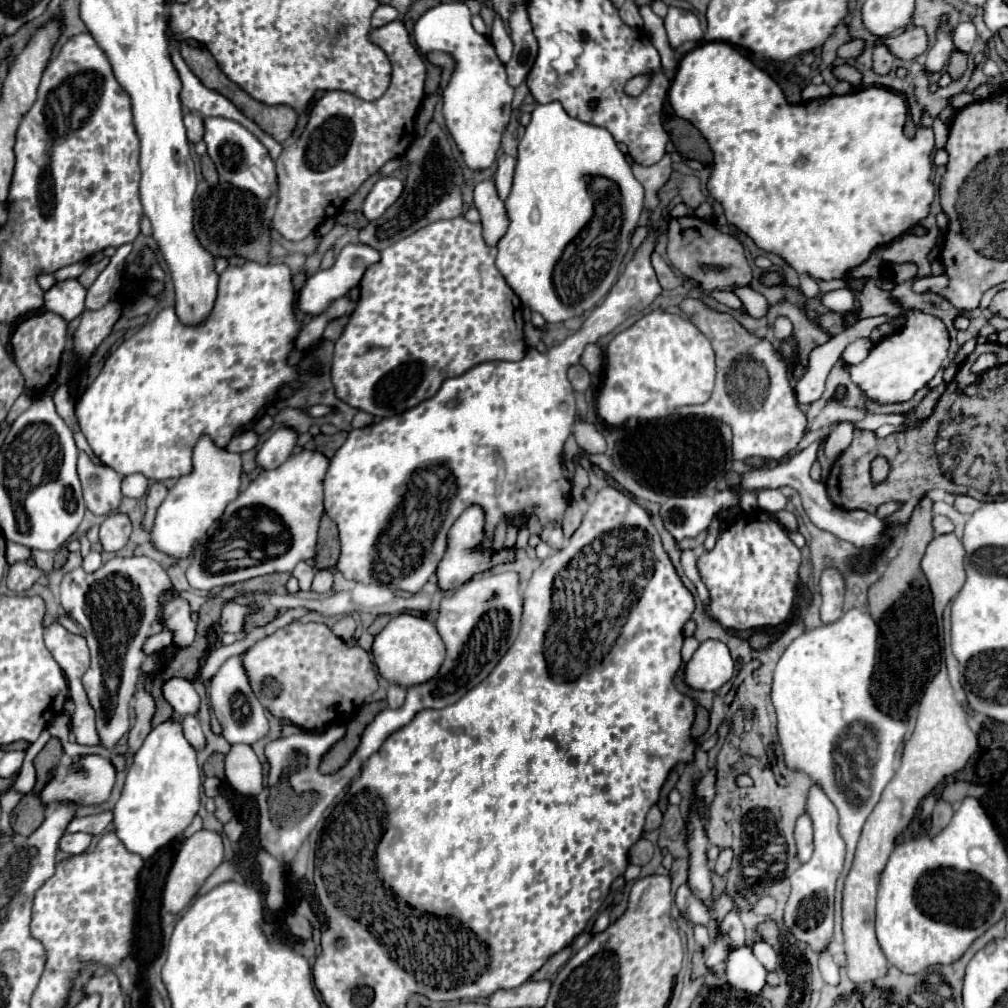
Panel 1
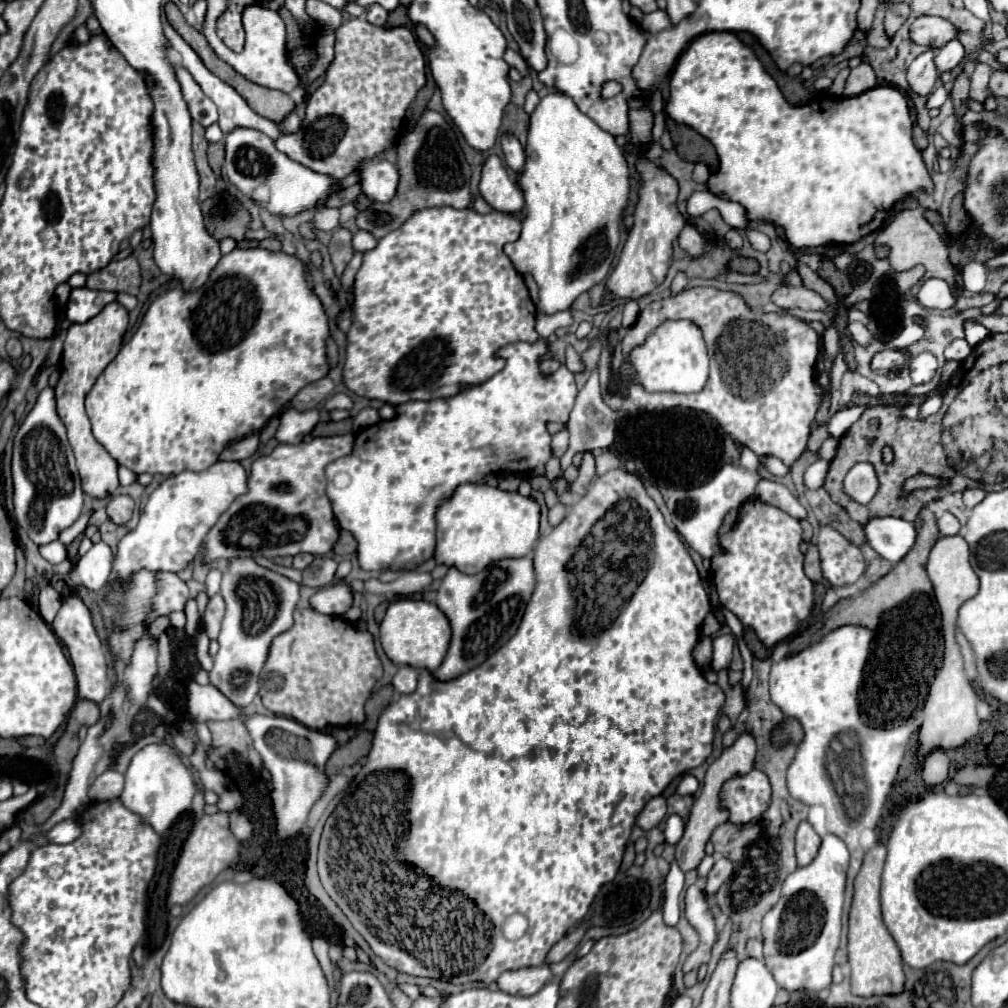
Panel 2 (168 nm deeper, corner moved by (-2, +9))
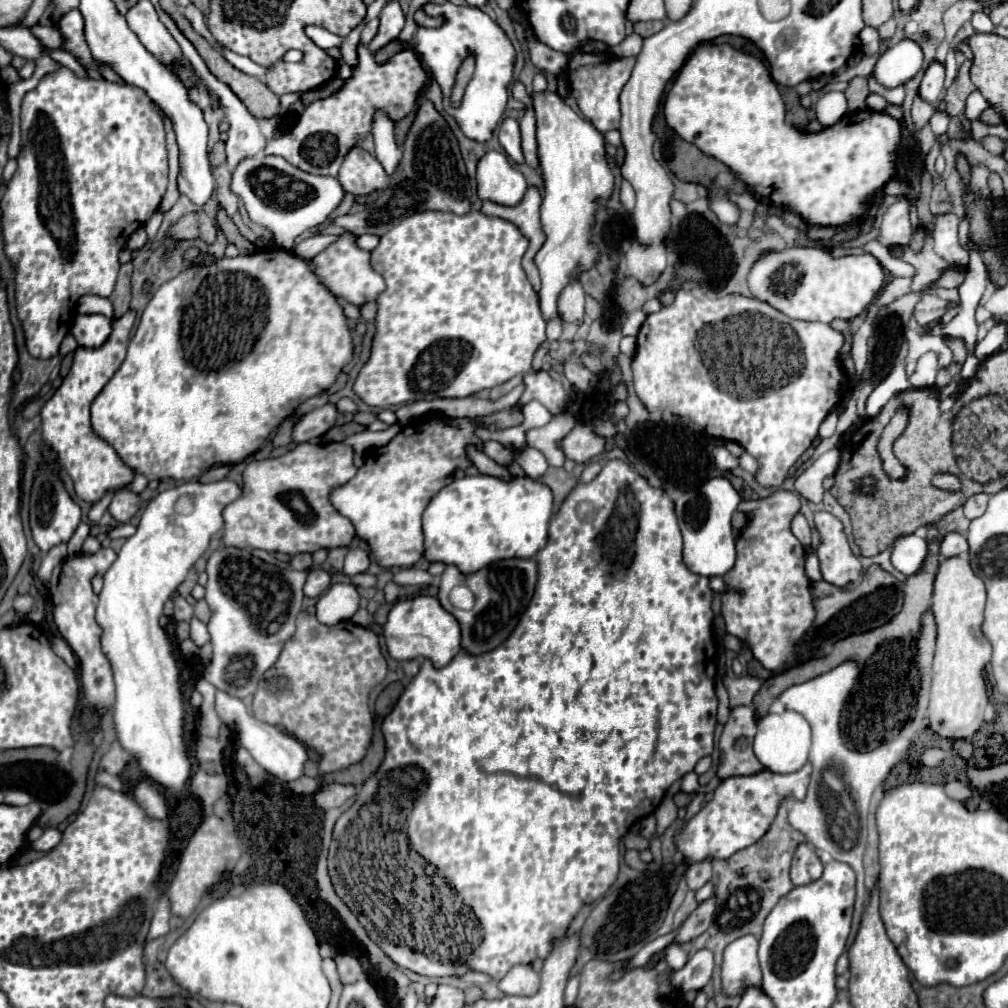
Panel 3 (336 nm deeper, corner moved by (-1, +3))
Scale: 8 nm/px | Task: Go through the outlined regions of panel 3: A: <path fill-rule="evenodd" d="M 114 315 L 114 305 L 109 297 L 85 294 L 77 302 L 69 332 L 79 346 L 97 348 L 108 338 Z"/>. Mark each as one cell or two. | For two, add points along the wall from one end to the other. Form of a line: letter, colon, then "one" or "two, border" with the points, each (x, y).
A: two, border (76, 312), (102, 313), (111, 319)

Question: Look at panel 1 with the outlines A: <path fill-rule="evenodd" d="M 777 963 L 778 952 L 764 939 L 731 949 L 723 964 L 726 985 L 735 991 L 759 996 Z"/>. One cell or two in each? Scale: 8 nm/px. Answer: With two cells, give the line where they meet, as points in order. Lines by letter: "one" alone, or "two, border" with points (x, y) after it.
A: two, border (751, 945), (750, 947), (756, 960), (768, 973)

